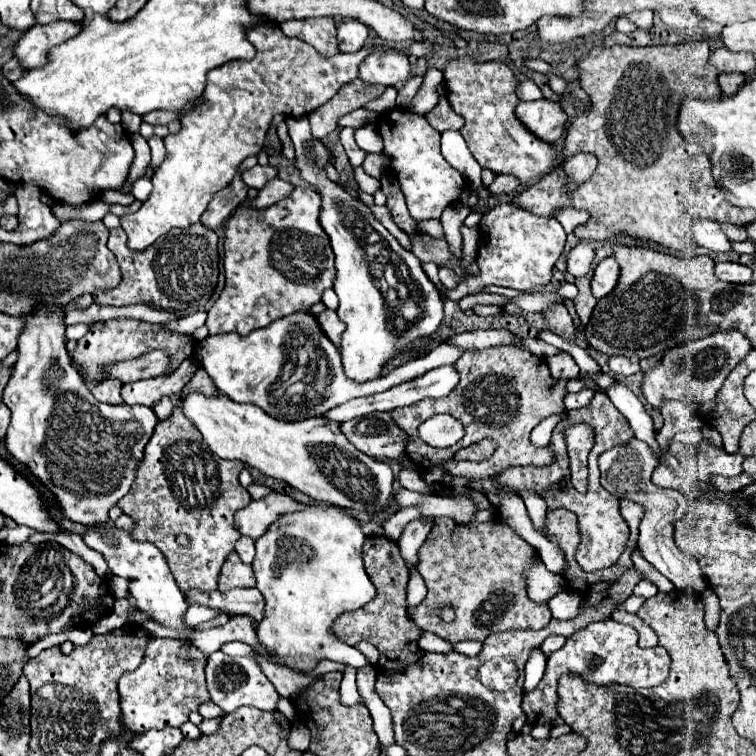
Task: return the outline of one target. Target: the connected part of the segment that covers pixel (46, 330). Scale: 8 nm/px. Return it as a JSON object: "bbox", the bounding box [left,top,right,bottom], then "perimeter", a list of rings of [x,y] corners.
{"bbox":[3,303,159,525],"perimeter":[[[51,303],[33,309],[21,317],[25,327],[19,335],[19,353],[15,363],[15,373],[11,375],[3,403],[11,409],[11,423],[5,437],[7,451],[21,463],[25,463],[31,473],[41,479],[51,493],[57,497],[63,513],[81,525],[103,525],[109,523],[109,509],[117,505],[131,489],[137,465],[143,459],[145,445],[149,443],[155,423],[159,423],[155,411],[145,405],[105,405],[93,399],[89,387],[81,381],[79,373],[71,365],[71,355],[65,341],[65,307]]]}

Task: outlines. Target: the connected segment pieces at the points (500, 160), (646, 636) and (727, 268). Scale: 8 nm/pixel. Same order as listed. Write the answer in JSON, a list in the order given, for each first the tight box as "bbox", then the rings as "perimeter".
[{"bbox":[443,57,559,185],"perimeter":[[[457,57],[445,65],[443,75],[447,99],[453,111],[465,119],[459,133],[483,169],[491,169],[497,175],[515,175],[523,185],[529,185],[559,167],[557,149],[535,137],[521,121],[517,121],[515,105],[521,103],[521,99],[515,91],[519,79],[503,61],[477,63],[469,57]]]},{"bbox":[611,611,657,647],"perimeter":[[[613,611],[611,619],[619,621],[619,623],[627,623],[631,625],[637,633],[639,633],[639,647],[655,647],[657,645],[657,635],[651,627],[647,627],[637,615],[633,613],[623,613],[623,611]]]},{"bbox":[715,261,753,283],"perimeter":[[[719,261],[715,265],[715,275],[727,283],[749,283],[753,277],[753,271],[747,265],[741,265],[735,261]]]}]

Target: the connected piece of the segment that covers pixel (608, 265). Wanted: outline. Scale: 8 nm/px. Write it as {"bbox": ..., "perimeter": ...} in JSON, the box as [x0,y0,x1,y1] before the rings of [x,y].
{"bbox":[591,257,619,299],"perimeter":[[[607,257],[603,259],[593,275],[591,281],[591,291],[597,299],[605,297],[607,293],[611,293],[611,289],[615,289],[615,281],[619,279],[619,263],[615,261],[615,257]]]}

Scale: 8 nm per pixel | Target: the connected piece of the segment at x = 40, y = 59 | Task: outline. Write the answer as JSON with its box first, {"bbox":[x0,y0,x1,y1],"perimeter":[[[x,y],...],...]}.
{"bbox":[15,21,83,69],"perimeter":[[[53,21],[49,25],[37,23],[19,39],[15,47],[15,57],[19,57],[21,65],[27,69],[43,67],[47,63],[47,53],[55,45],[61,45],[69,37],[75,37],[81,27],[83,25],[75,25],[71,21]]]}

